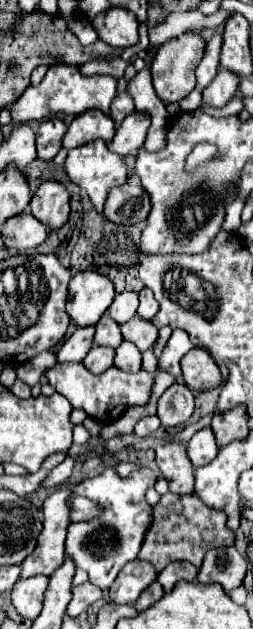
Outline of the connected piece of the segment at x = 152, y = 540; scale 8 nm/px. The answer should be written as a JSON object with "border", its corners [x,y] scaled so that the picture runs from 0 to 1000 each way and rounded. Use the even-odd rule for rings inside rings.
{"border":[[[652,784],[621,803],[605,803],[605,828],[573,844],[573,870],[549,876],[557,892],[605,895],[613,908],[644,908],[684,892],[747,892],[794,901],[810,876],[842,870],[905,870],[929,863],[929,844],[897,838],[897,819],[881,812],[834,809],[779,787],[684,787]]]}

